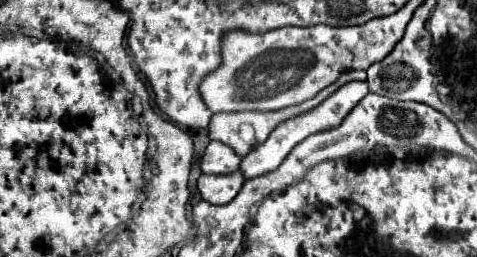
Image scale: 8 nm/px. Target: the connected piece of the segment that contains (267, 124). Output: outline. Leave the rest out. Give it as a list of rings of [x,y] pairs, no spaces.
[[[347,71],[343,73],[333,85],[325,87],[321,93],[317,93],[315,97],[311,97],[309,101],[303,101],[303,103],[297,103],[297,105],[291,105],[291,107],[285,107],[285,109],[277,109],[277,111],[241,111],[241,113],[215,113],[211,117],[211,123],[209,123],[209,137],[215,139],[215,141],[221,141],[229,147],[233,147],[237,151],[237,155],[245,157],[249,151],[251,151],[257,145],[261,145],[269,133],[283,121],[287,121],[289,117],[295,117],[295,115],[301,115],[305,111],[311,111],[313,107],[317,107],[321,101],[325,101],[329,95],[333,95],[339,87],[343,87],[345,83],[349,81],[365,81],[367,79],[367,73],[365,71]]]

